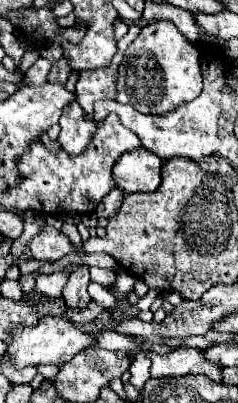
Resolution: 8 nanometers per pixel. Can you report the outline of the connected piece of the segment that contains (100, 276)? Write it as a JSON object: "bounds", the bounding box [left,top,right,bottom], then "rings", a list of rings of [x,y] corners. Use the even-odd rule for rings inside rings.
{"bounds":[87,266,115,288],"rings":[[[87,266],[89,274],[91,274],[91,280],[103,284],[105,288],[109,288],[113,282],[115,282],[115,272],[113,270],[101,270],[101,268],[93,268],[93,266]]]}

